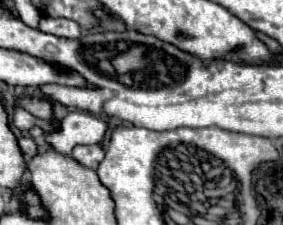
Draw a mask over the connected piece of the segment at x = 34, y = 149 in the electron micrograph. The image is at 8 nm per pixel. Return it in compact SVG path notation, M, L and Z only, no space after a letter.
M21 137L21 139L19 139L19 147L21 147L25 159L33 159L33 157L39 153L39 145L37 145L35 139L31 139L31 137Z

